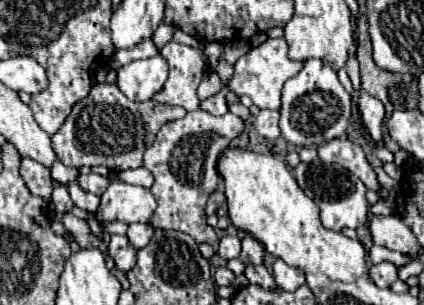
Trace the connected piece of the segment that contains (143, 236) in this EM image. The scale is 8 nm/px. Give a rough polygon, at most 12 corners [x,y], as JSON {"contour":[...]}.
{"contour":[[130,224],[126,236],[136,250],[150,242],[150,224]]}

